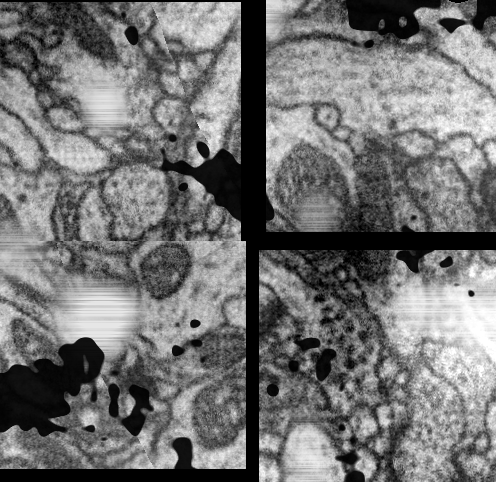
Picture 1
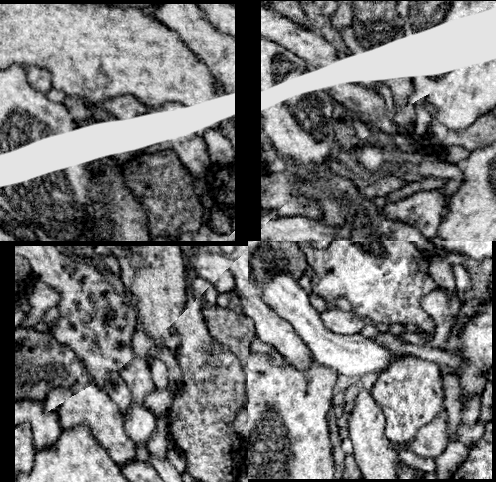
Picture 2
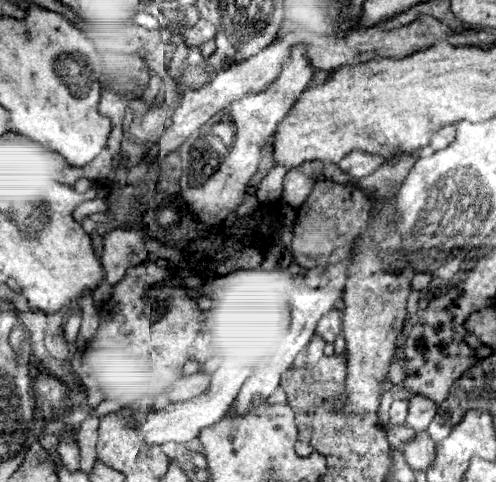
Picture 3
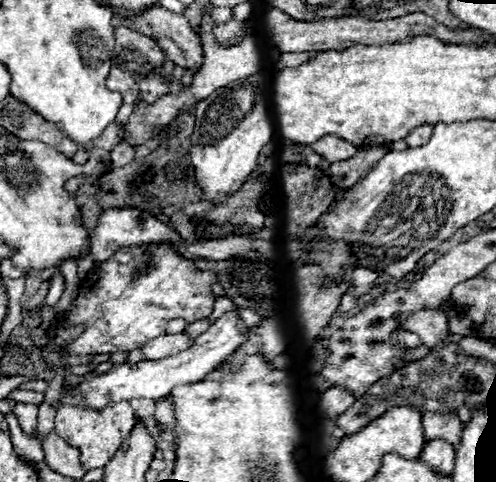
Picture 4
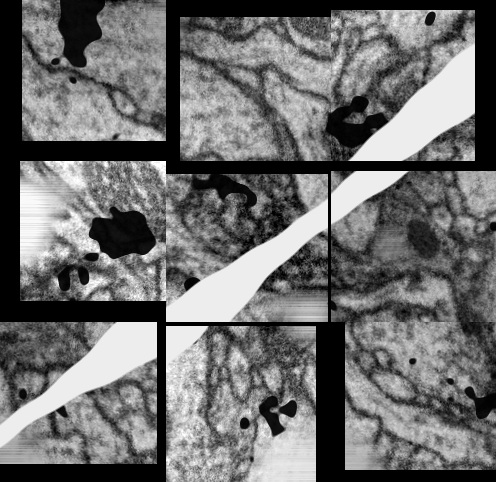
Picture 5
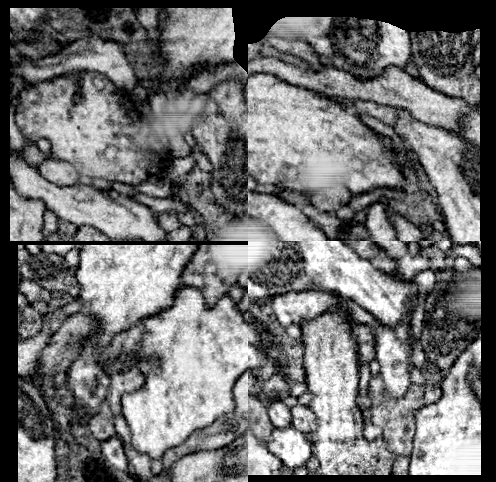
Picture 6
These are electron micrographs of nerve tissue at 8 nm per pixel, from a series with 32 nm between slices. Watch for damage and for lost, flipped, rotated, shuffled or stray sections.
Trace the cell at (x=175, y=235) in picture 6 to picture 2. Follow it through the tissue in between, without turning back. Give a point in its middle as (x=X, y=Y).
(x=470, y=415)

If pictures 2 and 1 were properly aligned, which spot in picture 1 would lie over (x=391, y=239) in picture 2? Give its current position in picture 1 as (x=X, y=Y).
(x=105, y=37)

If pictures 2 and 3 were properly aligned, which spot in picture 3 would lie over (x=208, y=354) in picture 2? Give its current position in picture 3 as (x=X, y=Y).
(x=347, y=397)

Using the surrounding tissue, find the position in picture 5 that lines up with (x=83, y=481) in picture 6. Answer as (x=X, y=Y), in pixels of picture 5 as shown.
(x=406, y=240)

